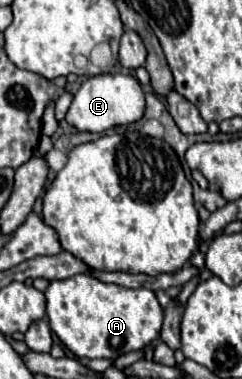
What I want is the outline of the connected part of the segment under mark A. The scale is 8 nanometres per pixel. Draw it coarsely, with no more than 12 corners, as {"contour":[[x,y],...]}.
{"contour":[[89,275],[51,281],[53,333],[81,359],[159,337],[151,289]]}

